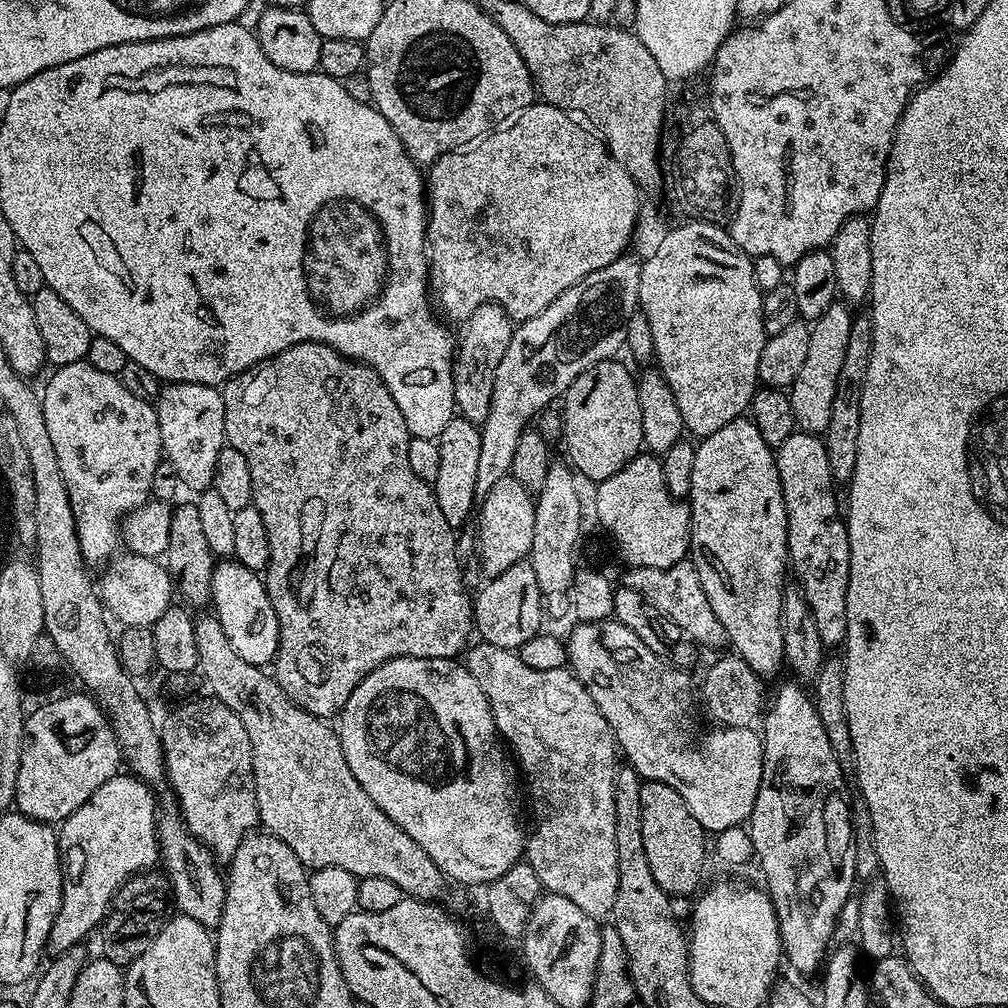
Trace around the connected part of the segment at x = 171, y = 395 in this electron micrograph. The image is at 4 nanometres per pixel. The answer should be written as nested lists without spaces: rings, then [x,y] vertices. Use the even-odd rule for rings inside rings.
[[[165,383],[154,401],[163,459],[174,466],[181,485],[192,494],[209,491],[214,478],[214,462],[224,447],[226,414],[224,394],[210,384]]]

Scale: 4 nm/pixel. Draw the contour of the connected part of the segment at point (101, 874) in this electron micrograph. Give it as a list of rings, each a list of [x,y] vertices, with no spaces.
[[[117,774],[112,776],[106,782],[102,782],[102,786],[98,786],[98,790],[94,790],[94,794],[90,794],[90,798],[82,806],[78,806],[78,810],[74,810],[74,814],[70,814],[59,825],[58,839],[60,842],[60,868],[64,871],[64,885],[62,886],[62,906],[58,910],[58,918],[54,918],[54,926],[50,926],[50,934],[48,935],[47,951],[53,957],[60,956],[66,950],[70,950],[75,944],[84,944],[87,936],[97,931],[104,922],[104,915],[108,912],[112,900],[116,896],[116,891],[127,882],[128,877],[137,872],[147,872],[157,867],[160,855],[160,837],[158,835],[158,800],[156,804],[156,796],[151,787],[139,780],[138,777],[131,774]]]

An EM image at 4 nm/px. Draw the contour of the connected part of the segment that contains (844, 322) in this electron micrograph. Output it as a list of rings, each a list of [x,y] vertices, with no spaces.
[[[834,303],[826,310],[826,314],[822,314],[811,325],[802,370],[798,370],[788,392],[790,406],[794,406],[796,427],[801,432],[823,434],[826,426],[830,426],[830,409],[834,406],[834,390],[838,382],[838,374],[842,370],[842,358],[846,358],[850,326],[854,319],[853,313],[850,314],[848,311],[850,308],[847,303]]]

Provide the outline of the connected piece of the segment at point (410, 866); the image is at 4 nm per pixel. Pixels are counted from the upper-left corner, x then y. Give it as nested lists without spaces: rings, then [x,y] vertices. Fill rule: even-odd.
[[[200,614],[195,617],[194,638],[198,642],[199,675],[204,675],[208,688],[215,699],[220,700],[246,726],[246,734],[250,734],[252,747],[252,769],[254,770],[254,786],[256,787],[256,801],[260,811],[260,824],[271,835],[276,836],[304,863],[305,869],[337,868],[350,870],[357,878],[386,878],[386,882],[394,882],[398,890],[404,892],[405,897],[413,900],[435,901],[444,892],[446,878],[438,866],[358,786],[358,778],[350,774],[350,766],[346,763],[346,754],[342,754],[342,742],[337,729],[332,728],[327,719],[310,714],[302,710],[278,686],[278,682],[271,675],[268,676],[259,664],[246,662],[230,646],[230,638],[226,638],[226,630],[222,630],[222,622],[218,622],[215,614]]]

